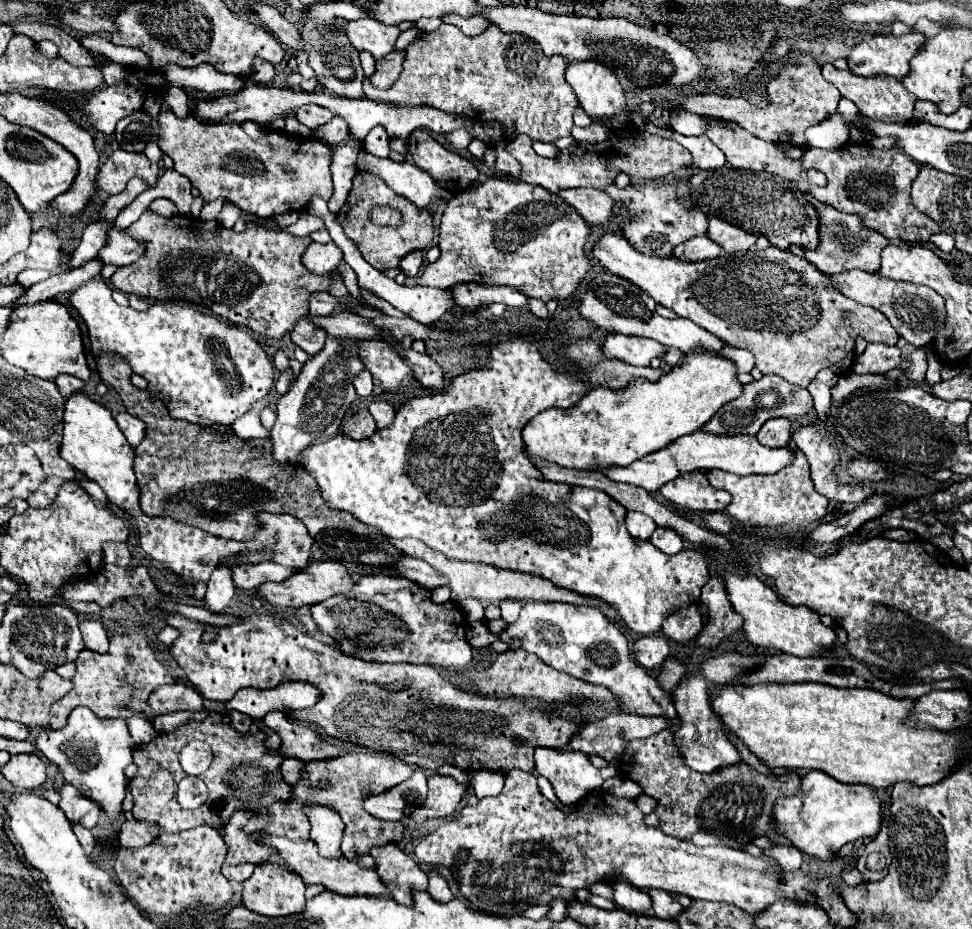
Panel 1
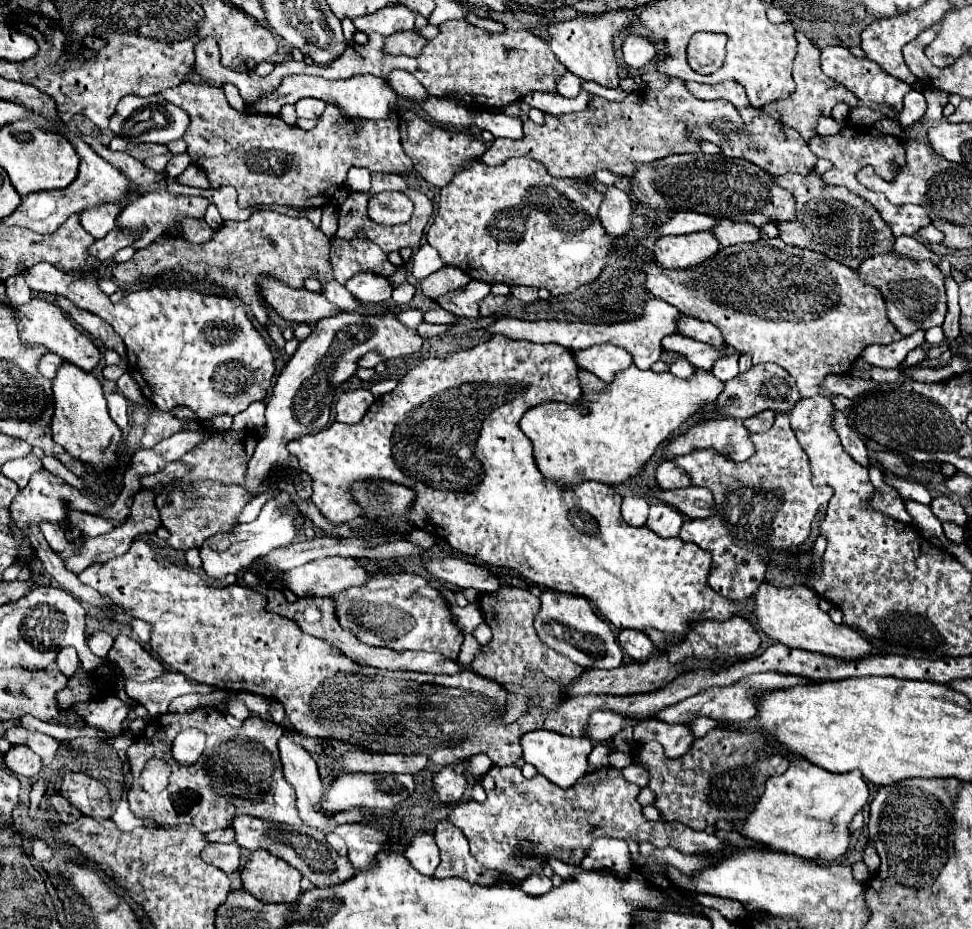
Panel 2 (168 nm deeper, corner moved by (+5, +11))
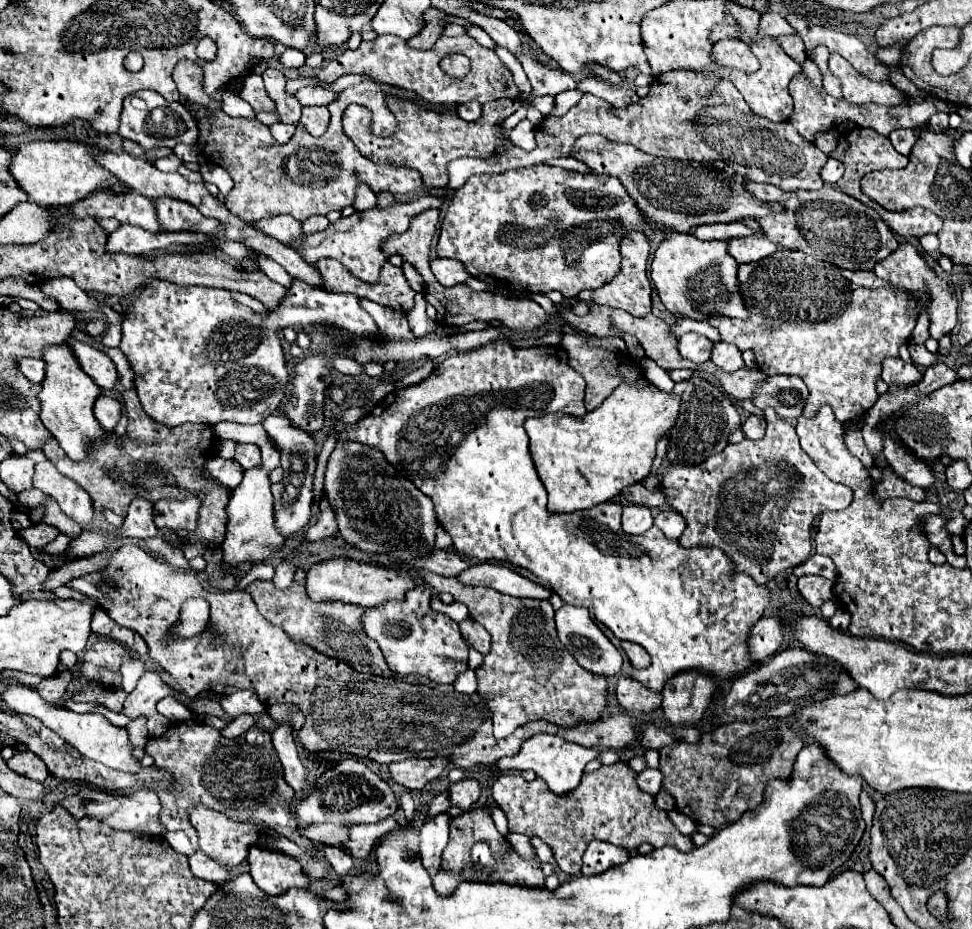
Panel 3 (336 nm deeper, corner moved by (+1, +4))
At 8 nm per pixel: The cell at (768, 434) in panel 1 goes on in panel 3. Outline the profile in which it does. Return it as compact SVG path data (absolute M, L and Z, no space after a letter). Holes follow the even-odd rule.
M751 415L745 423L743 423L743 433L747 439L761 439L765 435L765 427L767 427L767 421L765 417L757 417L757 415Z

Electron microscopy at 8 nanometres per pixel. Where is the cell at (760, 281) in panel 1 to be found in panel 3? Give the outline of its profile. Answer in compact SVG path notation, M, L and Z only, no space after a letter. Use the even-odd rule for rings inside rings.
M777 249L775 255L769 255L759 263L739 265L737 279L749 317L727 319L715 315L709 323L719 331L721 341L733 343L741 351L751 349L765 375L799 375L811 393L811 405L803 409L803 415L807 417L815 415L823 403L829 403L835 417L845 423L875 405L879 397L875 381L881 375L883 359L899 357L899 345L909 341L915 327L915 315L907 309L907 301L911 299L905 291L877 279L871 271L847 271L805 255L803 251L789 249Z

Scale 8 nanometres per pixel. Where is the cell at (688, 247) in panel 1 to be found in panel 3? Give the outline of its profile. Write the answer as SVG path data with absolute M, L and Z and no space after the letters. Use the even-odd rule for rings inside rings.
M669 233L653 255L651 279L671 313L697 321L705 321L711 315L747 317L737 289L737 263L727 253L725 241L699 241L691 233Z

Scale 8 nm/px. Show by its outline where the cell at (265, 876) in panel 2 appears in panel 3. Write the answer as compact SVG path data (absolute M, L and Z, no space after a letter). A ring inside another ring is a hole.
M251 847L247 861L251 865L249 873L255 885L265 895L275 897L275 895L283 895L283 891L291 887L299 887L299 889L309 887L309 879L295 857L267 851L261 847Z

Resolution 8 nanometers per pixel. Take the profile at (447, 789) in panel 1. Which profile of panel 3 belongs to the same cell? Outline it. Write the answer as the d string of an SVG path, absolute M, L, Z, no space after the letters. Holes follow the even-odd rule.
M463 779L459 783L451 783L449 791L449 803L459 807L459 809L469 809L481 793L481 787L475 779Z

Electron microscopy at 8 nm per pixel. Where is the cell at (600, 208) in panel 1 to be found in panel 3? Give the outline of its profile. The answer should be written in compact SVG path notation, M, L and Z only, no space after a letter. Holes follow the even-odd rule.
M631 231L629 235L625 235L621 239L621 257L623 257L623 261L621 261L619 275L611 283L605 283L601 289L597 289L593 293L593 301L597 305L623 309L635 317L643 317L643 315L651 313L651 285L649 285L649 279L645 275L645 265L647 265L647 257L649 257L647 237L639 231Z

